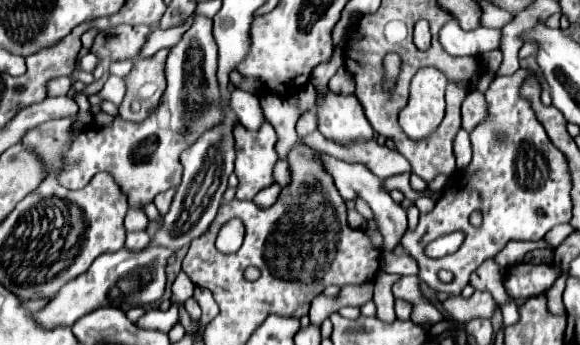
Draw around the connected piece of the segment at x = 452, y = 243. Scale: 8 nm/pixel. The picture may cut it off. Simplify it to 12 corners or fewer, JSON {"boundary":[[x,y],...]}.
{"boundary":[[463,231],[433,239],[425,247],[427,257],[455,253],[465,241]]}

